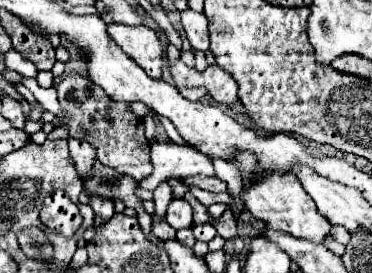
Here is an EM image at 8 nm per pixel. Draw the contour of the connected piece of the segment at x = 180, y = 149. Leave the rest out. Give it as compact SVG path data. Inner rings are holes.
M155 143L151 147L153 175L149 175L141 187L153 191L165 179L179 179L191 175L215 175L215 167L209 157L189 145L177 143Z

